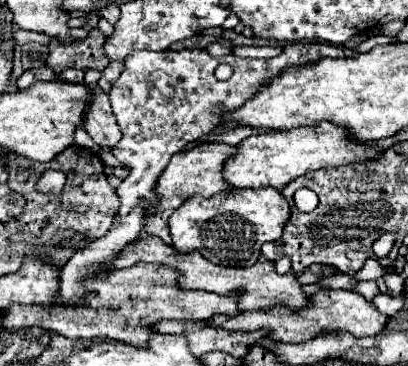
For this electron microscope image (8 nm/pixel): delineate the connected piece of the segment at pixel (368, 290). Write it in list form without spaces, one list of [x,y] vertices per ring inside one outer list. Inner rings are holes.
[[[361,281],[361,283],[357,283],[351,291],[355,291],[355,293],[361,293],[367,301],[371,301],[377,293],[379,293],[379,289],[377,289],[377,285],[375,285],[375,281]]]

